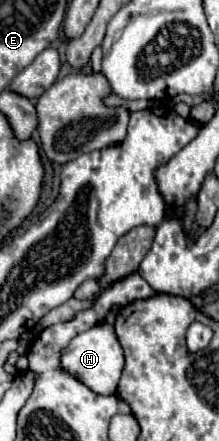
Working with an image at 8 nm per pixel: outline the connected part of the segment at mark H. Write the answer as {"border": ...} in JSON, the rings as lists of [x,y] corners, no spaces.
{"border":[[[101,322],[87,332],[81,332],[75,336],[69,344],[69,348],[63,350],[63,368],[69,370],[77,380],[87,384],[97,394],[113,394],[117,390],[119,376],[123,372],[123,350],[119,346],[119,340],[115,336],[115,330],[111,324]]]}

